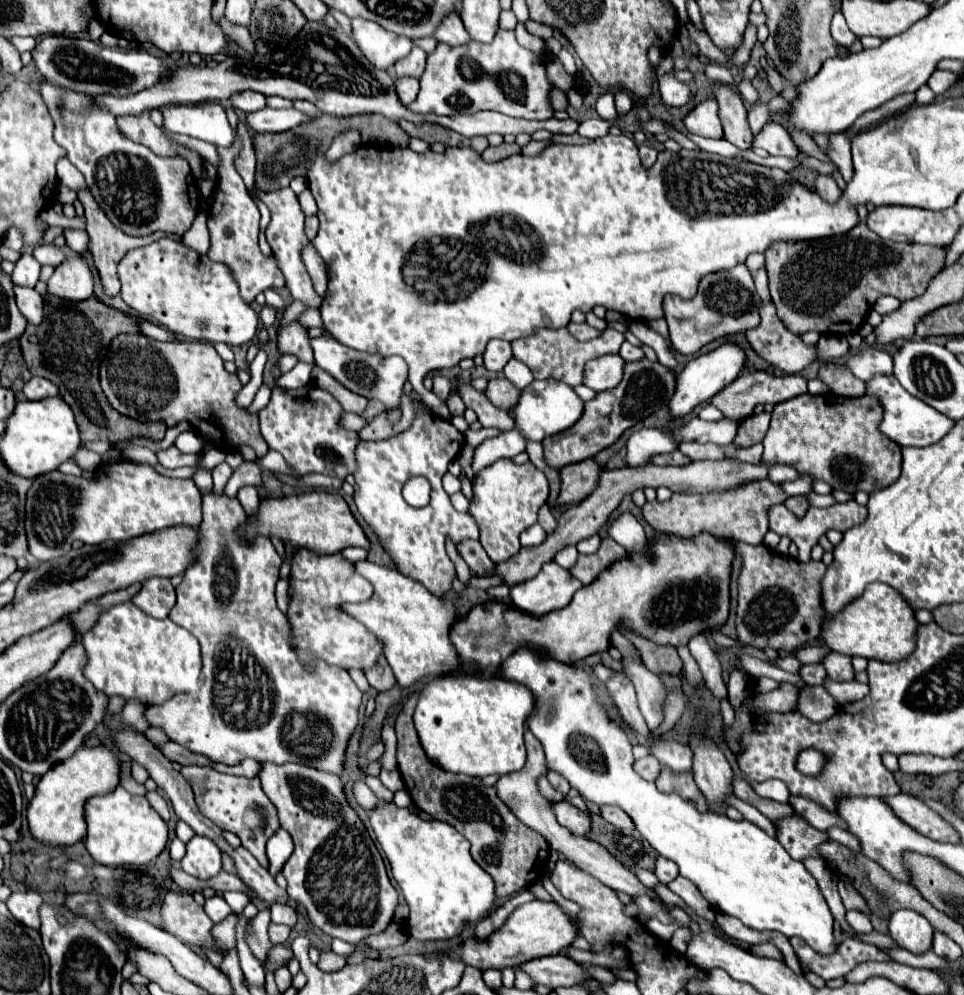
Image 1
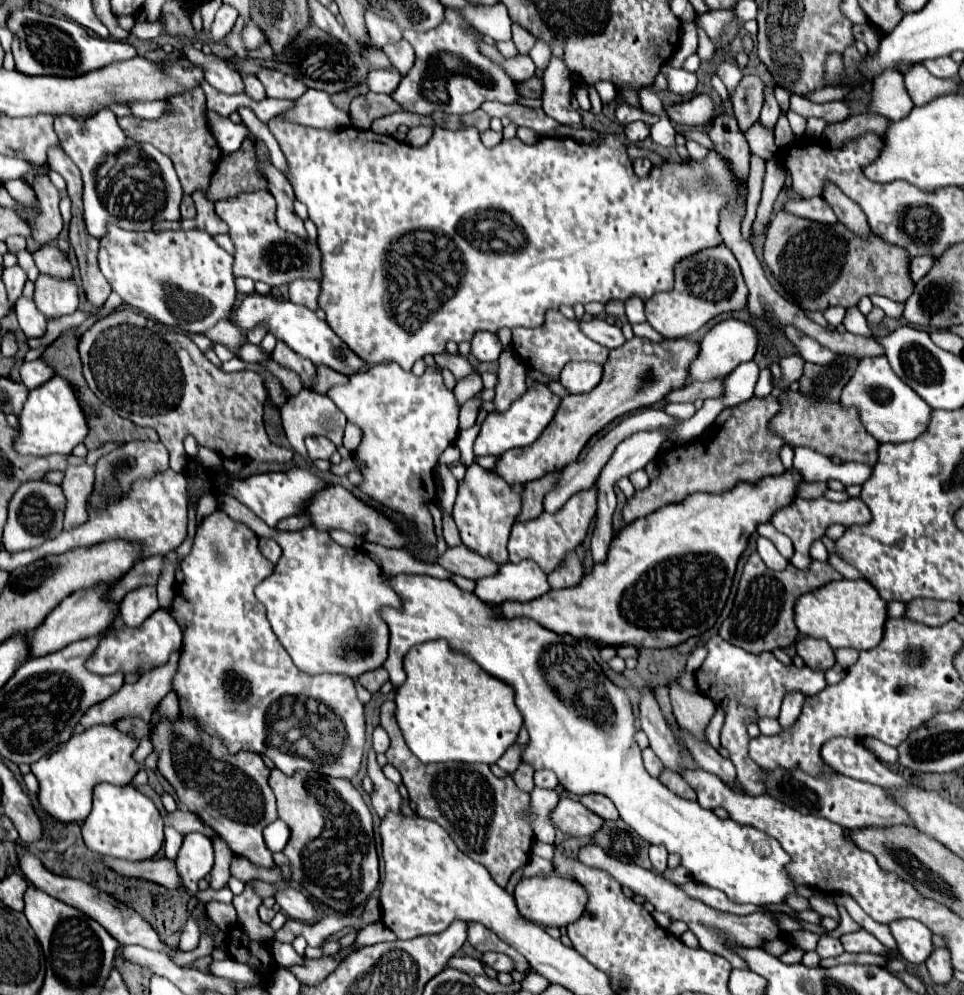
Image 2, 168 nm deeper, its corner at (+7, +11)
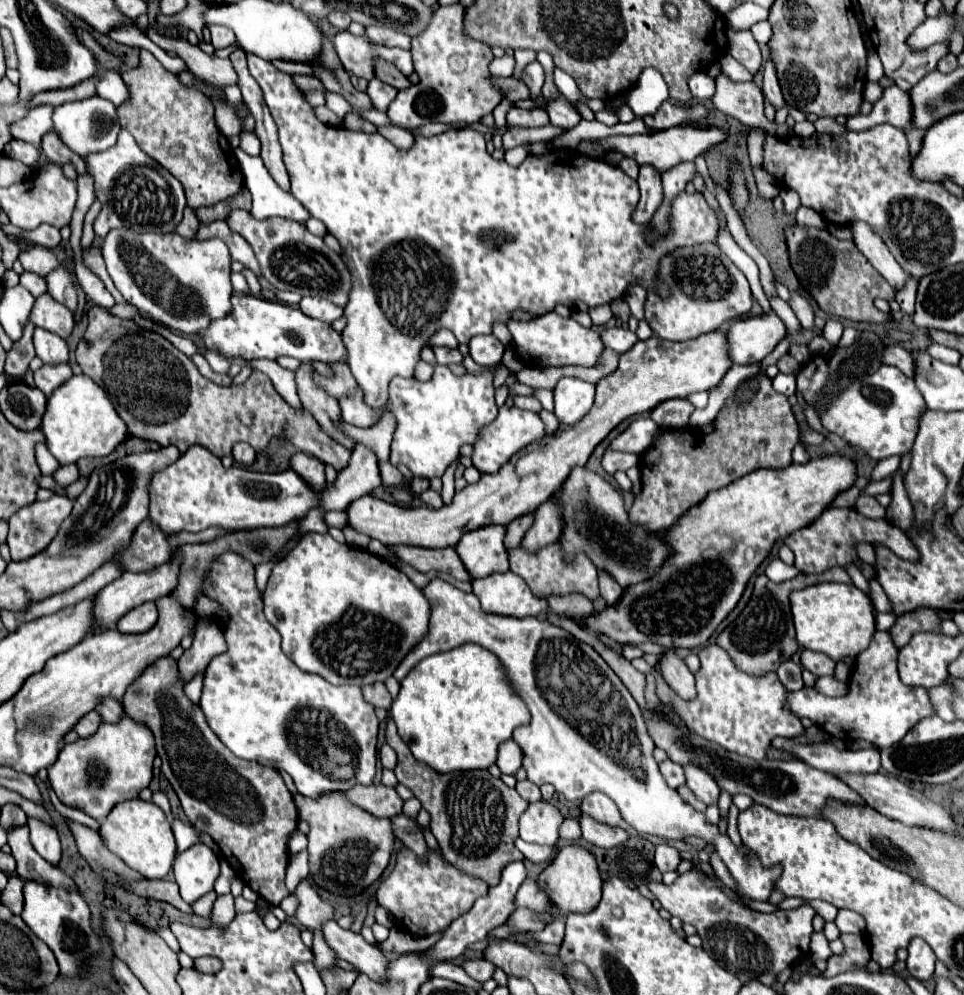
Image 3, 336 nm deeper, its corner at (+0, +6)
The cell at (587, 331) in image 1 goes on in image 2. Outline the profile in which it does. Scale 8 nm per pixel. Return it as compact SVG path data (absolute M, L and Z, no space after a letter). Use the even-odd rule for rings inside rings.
M592 318L588 322L578 320L578 322L580 322L580 328L584 330L584 334L588 338L592 338L594 342L600 342L608 350L618 348L618 346L622 346L626 342L622 330L616 324L608 324L606 320L600 320L600 318Z

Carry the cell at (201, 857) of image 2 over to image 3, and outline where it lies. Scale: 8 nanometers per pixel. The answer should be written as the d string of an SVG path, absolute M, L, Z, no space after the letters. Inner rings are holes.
M197 843L175 857L173 873L181 897L187 903L193 903L213 889L213 883L219 877L219 859L213 849Z

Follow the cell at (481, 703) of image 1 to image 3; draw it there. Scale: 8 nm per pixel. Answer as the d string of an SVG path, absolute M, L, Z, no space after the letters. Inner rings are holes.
M475 643L421 659L401 681L391 717L413 757L439 773L489 769L497 761L499 745L531 719L529 709L511 691L497 657Z

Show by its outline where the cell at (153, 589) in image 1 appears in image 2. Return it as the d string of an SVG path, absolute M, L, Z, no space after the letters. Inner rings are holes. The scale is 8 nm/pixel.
M142 586L140 590L132 590L120 602L120 618L130 628L142 626L142 622L156 610L158 598L154 586Z

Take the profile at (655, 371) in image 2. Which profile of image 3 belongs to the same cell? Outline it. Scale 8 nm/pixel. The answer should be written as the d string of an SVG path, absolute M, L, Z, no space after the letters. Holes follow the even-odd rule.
M711 331L695 339L675 343L651 337L637 341L631 351L619 357L615 373L597 383L597 395L591 411L579 423L559 423L557 431L541 441L517 451L497 473L483 473L479 483L457 491L451 505L441 509L415 507L403 509L393 503L363 495L347 507L347 525L357 533L379 539L385 545L413 545L413 547L453 547L461 535L487 523L507 525L515 517L533 513L567 481L573 467L583 467L593 449L627 417L655 409L665 399L689 397L697 391L709 391L719 385L721 377L731 367L727 355L727 341L723 331Z

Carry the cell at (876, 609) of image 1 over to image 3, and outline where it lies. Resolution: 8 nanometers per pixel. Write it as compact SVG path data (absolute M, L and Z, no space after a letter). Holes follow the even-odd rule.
M821 583L813 587L799 589L791 593L791 613L793 613L793 623L797 631L797 643L805 649L811 651L821 651L829 655L835 661L841 661L843 657L857 657L859 651L865 651L871 643L871 635L875 635L875 607L869 599L869 595L855 585L845 585L845 583Z

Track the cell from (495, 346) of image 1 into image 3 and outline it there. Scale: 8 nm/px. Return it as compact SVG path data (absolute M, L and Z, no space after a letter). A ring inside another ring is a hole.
M479 335L469 341L469 355L473 357L475 363L483 367L501 363L503 353L505 353L505 347L495 335Z

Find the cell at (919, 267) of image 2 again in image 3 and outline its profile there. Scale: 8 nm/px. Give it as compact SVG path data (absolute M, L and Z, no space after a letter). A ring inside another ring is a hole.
M913 275L907 277L907 287L903 287L903 291L897 292L897 303L901 305L903 313L913 313L913 305L915 305L915 295L917 295L917 283L919 279L915 279Z

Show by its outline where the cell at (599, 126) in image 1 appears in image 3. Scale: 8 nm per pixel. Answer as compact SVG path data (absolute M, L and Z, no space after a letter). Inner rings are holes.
M559 95L547 103L547 113L549 113L551 123L557 127L563 127L563 129L571 129L581 121L581 115L577 113L577 109L563 95Z

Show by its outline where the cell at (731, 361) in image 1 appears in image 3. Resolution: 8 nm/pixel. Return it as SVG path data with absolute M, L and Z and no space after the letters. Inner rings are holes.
M773 311L761 317L733 321L733 325L727 331L729 357L735 365L761 363L785 337L785 333L787 329L783 321Z

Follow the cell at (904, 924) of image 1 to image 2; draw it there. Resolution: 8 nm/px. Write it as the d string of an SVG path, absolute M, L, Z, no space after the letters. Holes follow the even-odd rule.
M902 918L892 922L890 930L898 942L898 952L902 954L902 958L906 958L912 964L926 962L926 958L934 950L932 932L928 932L928 928L922 922L916 922L912 918L910 920Z

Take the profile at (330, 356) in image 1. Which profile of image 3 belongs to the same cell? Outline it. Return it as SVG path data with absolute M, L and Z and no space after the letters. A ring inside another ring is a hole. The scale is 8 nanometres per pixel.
M235 293L231 297L233 311L225 315L223 319L215 319L205 331L201 331L201 337L207 347L219 349L221 353L229 357L267 357L277 359L281 355L295 357L301 363L309 361L321 361L327 365L333 363L347 363L347 349L343 347L341 335L327 323L319 319L309 319L303 315L303 311L283 305L277 301L267 301L263 297L253 295L239 295Z

